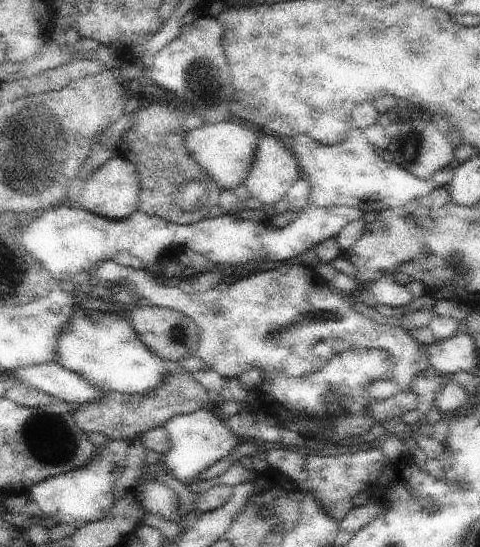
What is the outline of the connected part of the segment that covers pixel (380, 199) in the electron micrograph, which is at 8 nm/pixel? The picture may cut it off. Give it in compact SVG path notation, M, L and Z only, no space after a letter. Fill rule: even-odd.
M352 127L348 137L336 145L324 145L308 134L293 136L292 151L309 179L311 203L317 206L352 206L364 217L372 218L382 210L404 208L414 199L422 199L437 187L430 178L423 180L407 171L394 160L384 160L365 138L364 132Z

